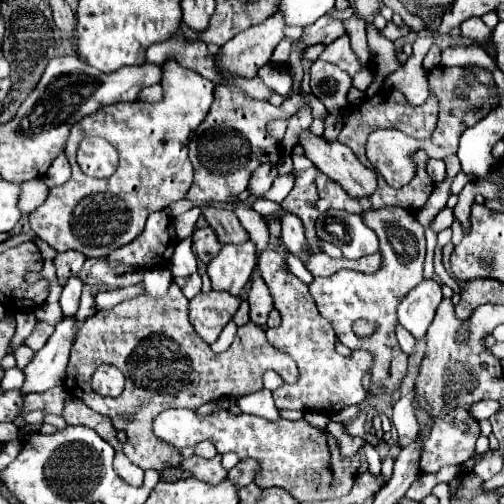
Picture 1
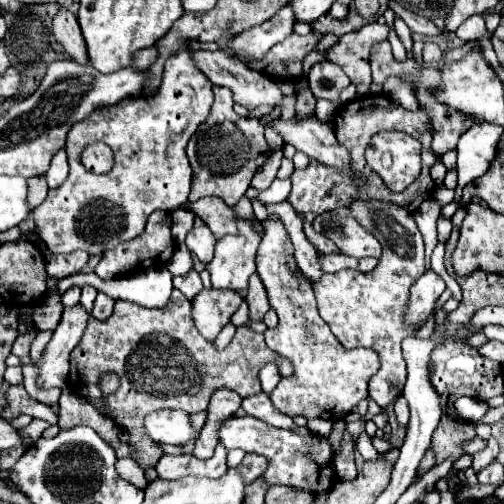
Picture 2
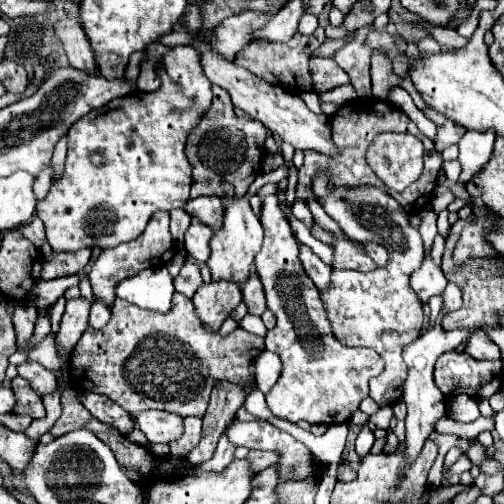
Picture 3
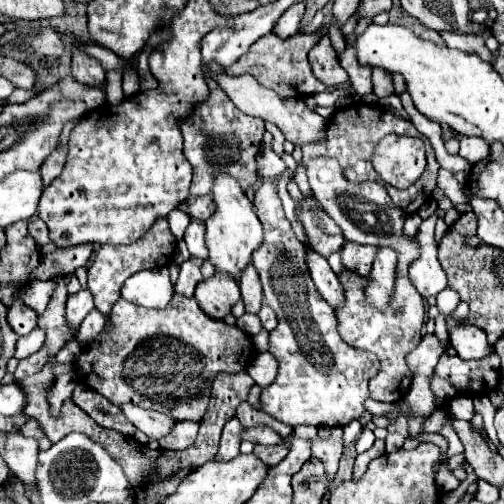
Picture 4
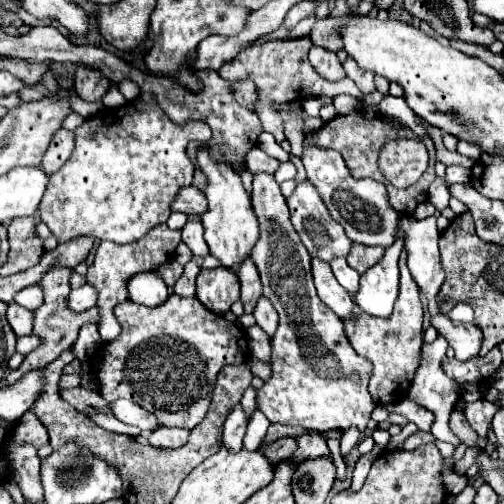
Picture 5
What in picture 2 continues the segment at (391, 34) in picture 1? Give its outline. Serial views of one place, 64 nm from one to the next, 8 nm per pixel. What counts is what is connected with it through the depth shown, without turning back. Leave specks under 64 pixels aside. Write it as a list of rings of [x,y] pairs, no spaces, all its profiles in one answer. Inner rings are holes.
[[[370,22],[356,32],[340,36],[338,42],[330,46],[326,52],[326,60],[338,64],[346,72],[346,76],[358,86],[360,96],[368,94],[372,82],[368,62],[370,46],[374,42],[380,42],[380,38],[388,38],[388,34],[390,34],[388,24],[380,26],[376,22]]]

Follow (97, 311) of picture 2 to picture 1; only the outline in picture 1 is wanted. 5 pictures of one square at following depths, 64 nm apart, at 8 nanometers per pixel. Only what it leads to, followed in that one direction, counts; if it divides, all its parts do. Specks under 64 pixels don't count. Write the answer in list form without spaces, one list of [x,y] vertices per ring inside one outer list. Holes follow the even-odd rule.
[[[134,284],[134,286],[128,286],[128,288],[120,288],[120,290],[114,290],[114,292],[104,292],[104,294],[98,294],[96,296],[96,308],[98,310],[110,310],[114,308],[116,304],[128,300],[128,298],[134,298],[134,296],[140,296],[144,292],[144,288],[140,288],[140,284]]]

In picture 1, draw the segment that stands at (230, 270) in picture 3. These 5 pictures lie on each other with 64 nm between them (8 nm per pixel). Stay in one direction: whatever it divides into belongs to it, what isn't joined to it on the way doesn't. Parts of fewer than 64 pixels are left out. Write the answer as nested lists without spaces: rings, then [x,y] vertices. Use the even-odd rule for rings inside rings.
[[[254,242],[246,244],[224,244],[220,254],[208,264],[208,276],[212,280],[212,290],[230,292],[238,296],[248,284],[250,274],[256,266],[256,248]]]

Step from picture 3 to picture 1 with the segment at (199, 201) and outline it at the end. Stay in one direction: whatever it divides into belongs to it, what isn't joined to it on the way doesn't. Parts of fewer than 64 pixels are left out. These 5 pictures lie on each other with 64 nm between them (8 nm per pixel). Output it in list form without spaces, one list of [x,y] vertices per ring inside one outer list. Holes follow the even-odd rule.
[[[202,208],[208,224],[216,228],[218,240],[222,244],[244,244],[248,240],[248,232],[242,228],[240,220],[230,210],[216,210],[216,208]]]

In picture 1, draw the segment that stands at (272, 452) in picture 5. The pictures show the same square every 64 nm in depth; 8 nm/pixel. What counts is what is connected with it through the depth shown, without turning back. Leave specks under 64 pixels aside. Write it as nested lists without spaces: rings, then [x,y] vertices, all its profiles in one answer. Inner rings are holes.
[[[240,460],[232,470],[228,470],[228,480],[232,484],[236,484],[238,488],[250,484],[254,480],[254,474],[258,470],[258,462],[256,460]]]

